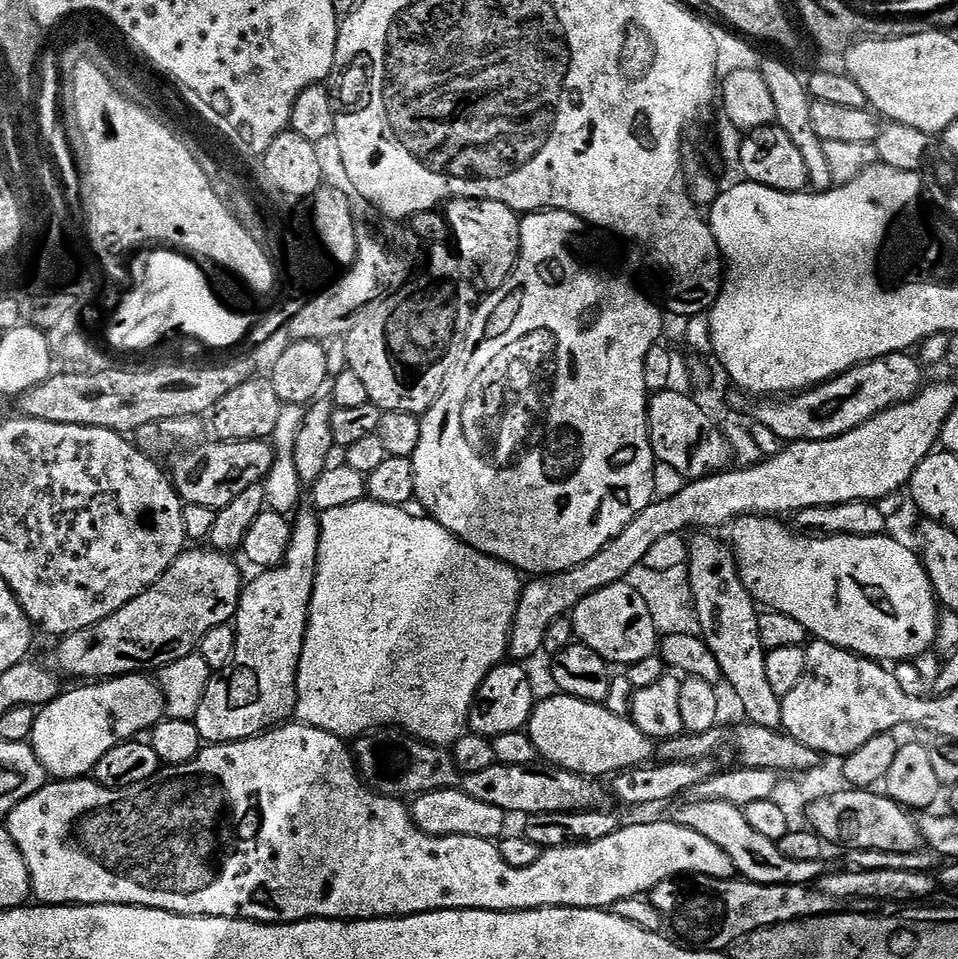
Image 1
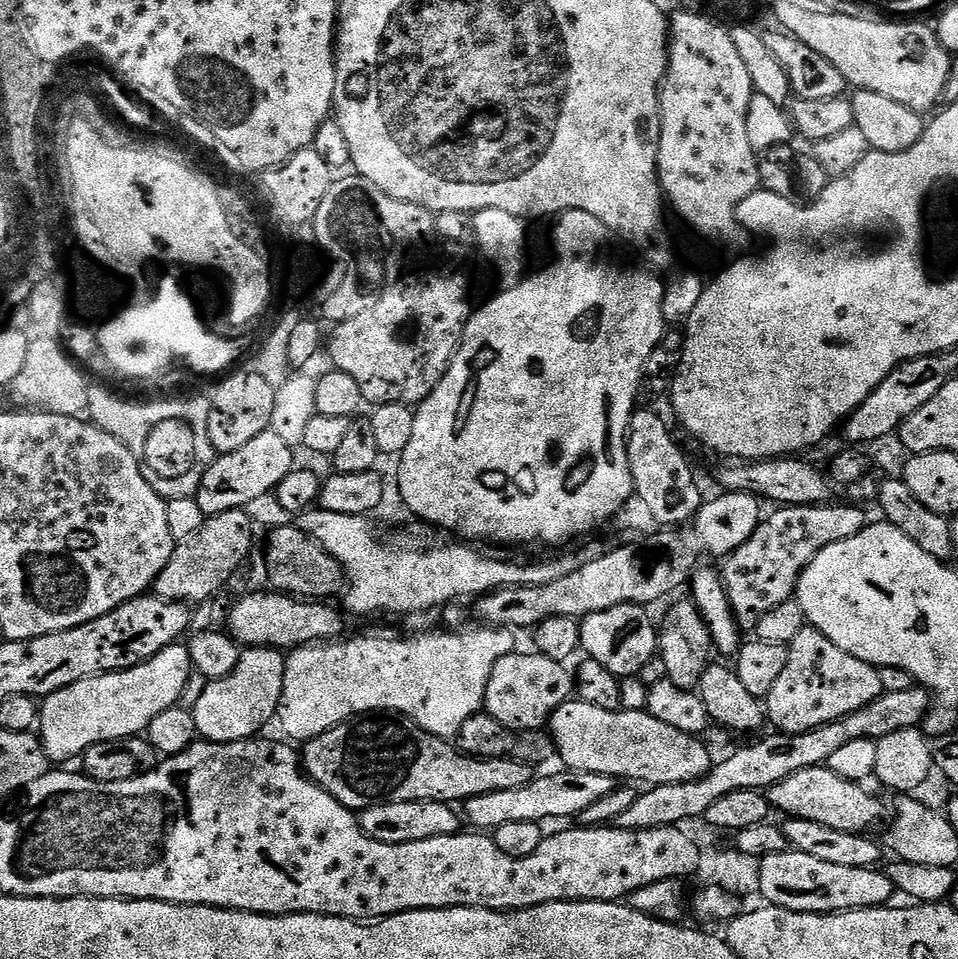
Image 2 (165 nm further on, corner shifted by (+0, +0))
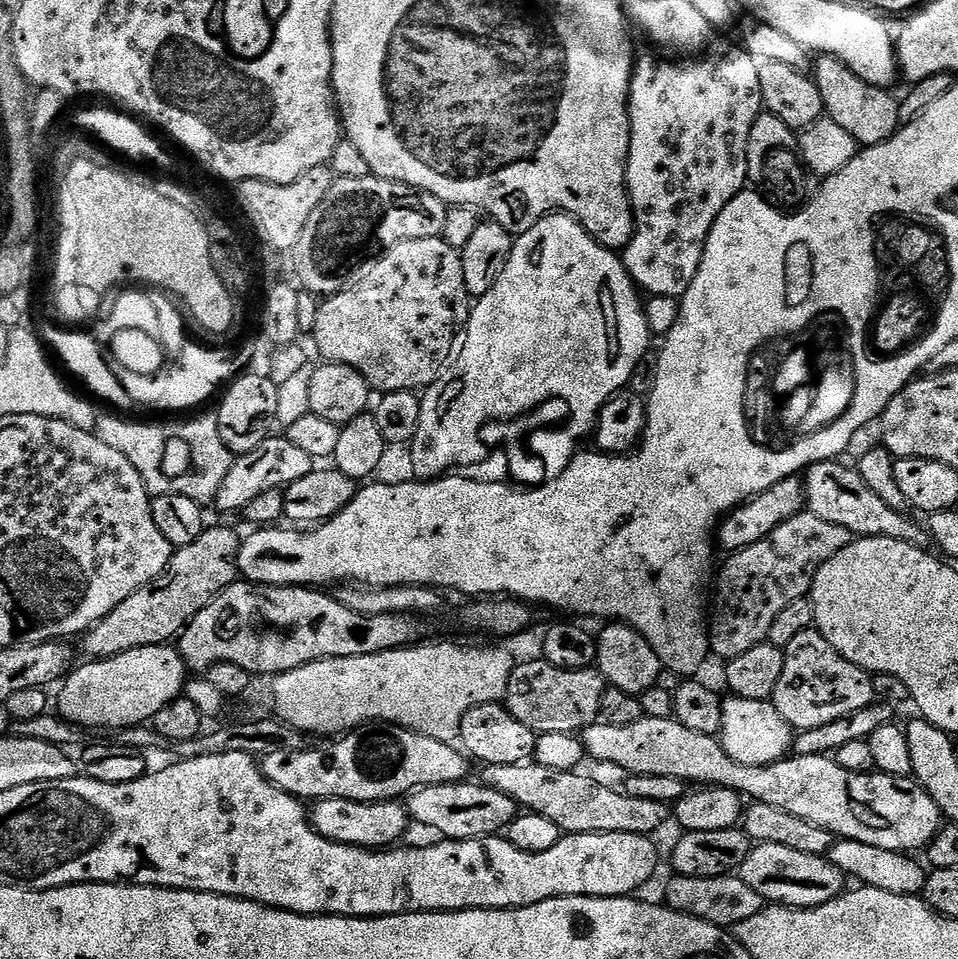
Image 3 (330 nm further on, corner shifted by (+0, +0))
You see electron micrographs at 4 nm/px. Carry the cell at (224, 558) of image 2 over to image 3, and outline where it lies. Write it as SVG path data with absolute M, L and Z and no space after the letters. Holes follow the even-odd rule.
M205 527L204 532L190 546L182 546L173 551L170 562L158 578L146 586L134 590L126 602L114 606L106 618L102 618L87 632L83 633L85 657L92 660L108 660L135 648L156 648L167 640L175 641L188 623L220 592L225 592L231 584L237 583L238 554L242 540L232 528Z

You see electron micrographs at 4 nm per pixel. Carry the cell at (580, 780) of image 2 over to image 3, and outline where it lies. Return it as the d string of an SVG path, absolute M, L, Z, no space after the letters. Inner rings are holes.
M482 782L439 784L417 788L407 797L409 817L424 828L437 832L437 837L450 840L479 840L481 836L503 833L508 823L518 815L518 805L508 796L488 787Z

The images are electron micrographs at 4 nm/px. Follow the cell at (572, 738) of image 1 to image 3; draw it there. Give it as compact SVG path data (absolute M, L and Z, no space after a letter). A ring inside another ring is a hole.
M643 715L638 722L630 726L610 726L597 722L585 728L582 733L585 753L604 764L613 764L621 768L624 774L658 774L666 778L678 778L692 786L711 786L713 788L729 788L740 793L749 801L774 806L778 810L786 810L786 814L794 814L794 818L802 818L814 826L822 826L822 830L831 832L833 837L842 840L866 842L866 846L878 846L882 850L907 852L927 849L935 836L940 833L942 817L938 806L934 806L934 798L926 794L926 790L915 779L907 776L891 776L885 772L847 772L838 766L831 755L797 756L789 755L783 760L766 766L742 766L742 762L734 762L730 754L726 754L719 739L706 734L694 734L694 730L686 730L674 718L650 718Z

